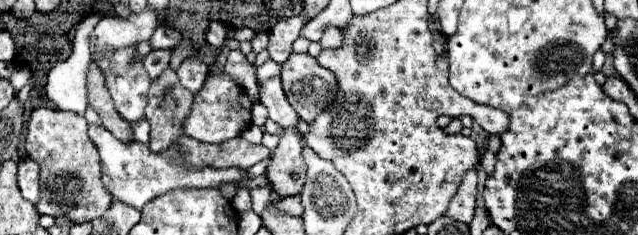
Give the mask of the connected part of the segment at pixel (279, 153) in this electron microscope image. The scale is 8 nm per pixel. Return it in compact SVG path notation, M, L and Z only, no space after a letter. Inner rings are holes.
M288 127L280 135L280 143L272 151L266 177L278 197L290 197L302 191L306 183L306 163L302 157L302 143L296 129Z

